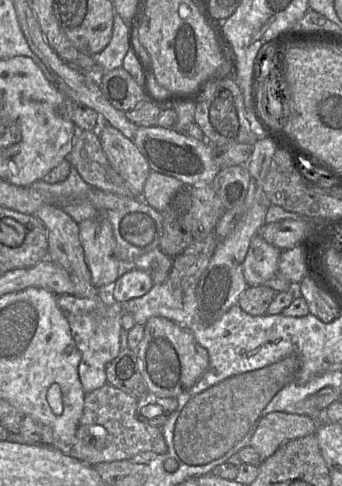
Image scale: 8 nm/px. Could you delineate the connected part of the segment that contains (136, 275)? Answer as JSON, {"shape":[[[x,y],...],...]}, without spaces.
{"shape":[[[129,267],[108,290],[108,295],[112,301],[123,304],[145,295],[153,285],[150,273]]]}

